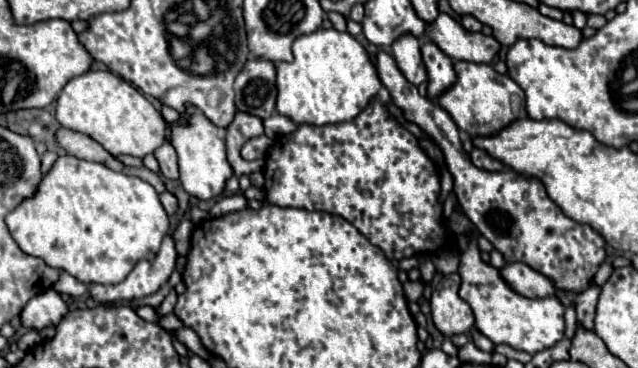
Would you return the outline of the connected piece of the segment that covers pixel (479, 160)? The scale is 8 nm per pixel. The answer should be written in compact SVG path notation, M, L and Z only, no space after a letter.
M474 149L474 151L470 153L470 159L472 159L472 163L474 163L478 169L484 169L484 171L504 171L504 169L506 169L500 161L488 157L488 155L486 155L484 151L480 151L480 149Z

